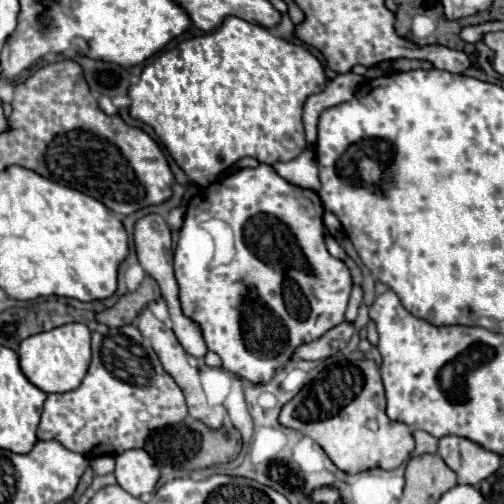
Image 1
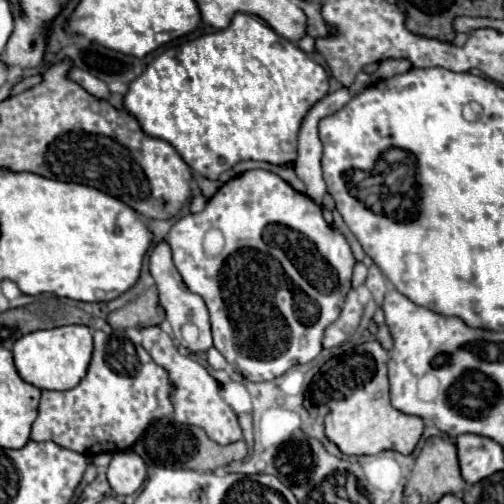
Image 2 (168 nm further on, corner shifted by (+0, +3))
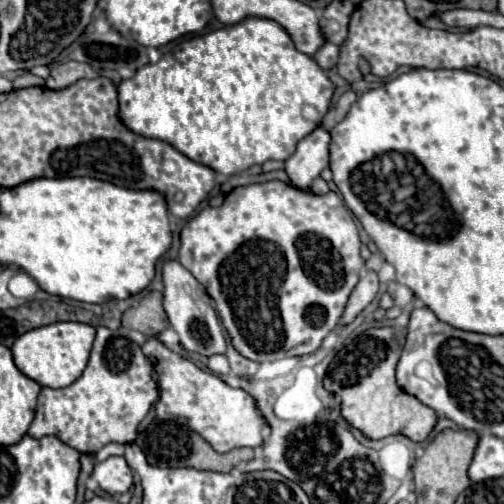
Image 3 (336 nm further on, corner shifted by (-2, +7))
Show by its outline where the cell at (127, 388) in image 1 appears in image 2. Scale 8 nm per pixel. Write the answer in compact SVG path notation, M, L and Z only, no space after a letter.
M94 332L94 354L86 376L72 390L42 392L30 438L34 442L56 442L84 456L122 452L138 440L150 420L172 412L170 394L168 372L158 366L140 344L134 344L126 332Z

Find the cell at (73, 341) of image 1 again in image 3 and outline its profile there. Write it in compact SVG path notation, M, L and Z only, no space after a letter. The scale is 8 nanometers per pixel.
M56 322L56 324L34 328L34 330L22 334L12 344L14 364L18 366L18 370L22 374L36 380L40 386L66 388L74 380L78 380L80 374L84 372L88 358L90 358L94 334L96 334L96 330L82 322Z

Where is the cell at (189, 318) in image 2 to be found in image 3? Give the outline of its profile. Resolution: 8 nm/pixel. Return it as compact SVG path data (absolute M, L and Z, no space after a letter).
M166 260L162 264L162 282L164 282L164 310L168 314L170 326L180 334L180 342L188 352L198 352L202 356L224 354L226 338L220 330L220 322L216 310L212 308L212 300L202 288L202 284L176 260Z

